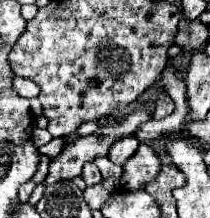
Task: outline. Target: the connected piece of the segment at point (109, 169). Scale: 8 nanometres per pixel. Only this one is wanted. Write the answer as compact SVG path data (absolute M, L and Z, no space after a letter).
M99 157L99 159L95 159L95 165L99 167L103 179L117 179L117 181L119 181L121 175L123 175L123 167L113 165L107 157Z

